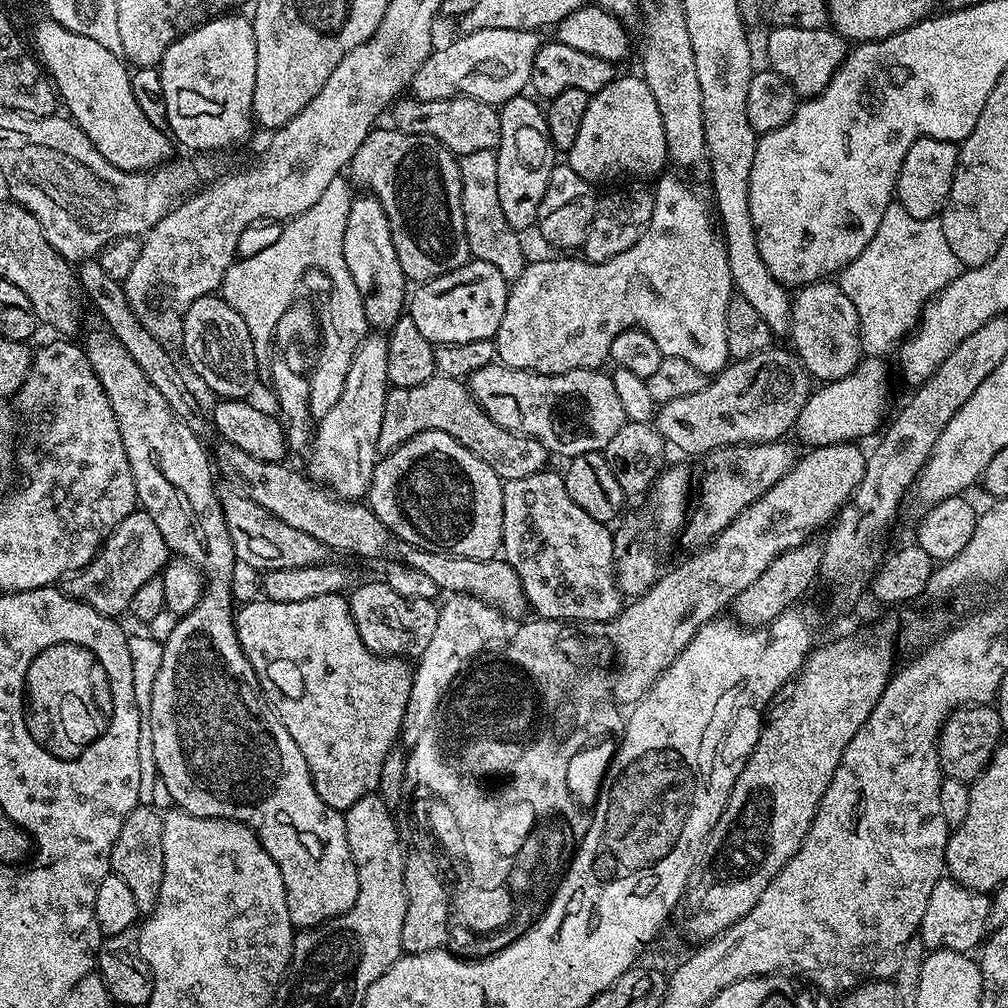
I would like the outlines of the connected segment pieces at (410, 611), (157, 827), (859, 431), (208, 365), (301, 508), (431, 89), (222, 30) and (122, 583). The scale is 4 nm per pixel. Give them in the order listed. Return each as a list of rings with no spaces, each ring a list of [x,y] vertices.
[[[383,582],[360,584],[354,588],[351,589],[352,596],[347,597],[348,605],[354,626],[358,626],[358,634],[370,651],[379,656],[418,658],[426,646],[430,646],[430,638],[434,638],[434,626],[438,626],[440,613],[436,600],[402,598],[402,594],[394,594],[394,590],[390,590],[390,586]]]
[[[137,806],[130,810],[112,851],[112,872],[134,893],[137,913],[147,914],[158,902],[158,890],[162,890],[162,816],[152,806]]]
[[[865,357],[846,378],[827,381],[813,391],[794,429],[807,447],[856,442],[881,429],[890,394],[884,363],[879,357]]]
[[[219,295],[203,296],[186,310],[184,315],[184,339],[182,349],[196,376],[217,397],[225,400],[242,400],[251,397],[256,388],[258,350],[246,330],[246,322],[238,310],[234,310]]]
[[[220,442],[216,452],[214,448],[214,468],[219,479],[224,479],[223,483],[227,487],[241,492],[246,498],[250,498],[250,502],[258,502],[262,510],[270,510],[270,514],[282,518],[286,526],[294,526],[294,530],[302,530],[302,534],[318,538],[318,542],[322,542],[330,550],[336,551],[337,548],[340,552],[365,556],[368,560],[374,559],[375,556],[388,556],[384,558],[409,564],[414,570],[422,570],[422,574],[433,580],[434,586],[441,593],[465,592],[470,596],[476,596],[497,608],[505,618],[520,616],[529,611],[522,582],[507,560],[471,560],[416,548],[413,544],[407,544],[406,541],[392,535],[392,531],[372,513],[367,503],[339,499],[313,483],[303,471],[295,472],[286,465],[284,462],[259,460],[227,442]]]
[[[483,28],[460,34],[445,48],[437,47],[414,74],[410,92],[417,100],[469,96],[483,104],[499,106],[521,95],[531,85],[534,58],[542,37],[533,30],[498,30]]]
[[[240,14],[216,16],[213,20],[200,24],[192,32],[177,38],[160,60],[158,67],[162,78],[162,92],[166,94],[167,131],[179,147],[181,144],[182,147],[193,148],[196,152],[216,152],[219,148],[228,148],[231,144],[246,139],[248,131],[254,128],[254,30],[247,15],[236,15]]]
[[[137,510],[122,518],[95,558],[67,581],[69,584],[66,584],[66,588],[83,604],[89,604],[104,616],[116,618],[119,612],[129,611],[134,594],[142,587],[142,582],[163,573],[169,559],[170,553],[162,538],[162,530],[154,526],[154,518],[150,518],[148,512]]]

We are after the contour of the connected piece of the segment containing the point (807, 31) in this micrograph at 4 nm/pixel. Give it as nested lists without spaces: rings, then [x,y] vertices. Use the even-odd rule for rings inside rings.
[[[776,26],[768,36],[768,64],[771,71],[777,72],[790,86],[794,86],[797,97],[817,96],[830,82],[830,78],[842,61],[848,57],[849,41],[831,27],[795,28],[794,26]]]

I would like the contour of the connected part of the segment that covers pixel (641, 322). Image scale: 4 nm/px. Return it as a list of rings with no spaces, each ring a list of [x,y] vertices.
[[[661,175],[655,181],[653,216],[628,250],[600,263],[585,258],[525,263],[524,273],[511,281],[506,314],[502,314],[502,326],[498,326],[494,337],[499,363],[542,374],[600,368],[603,360],[610,357],[614,338],[631,328],[640,328],[658,342],[658,350],[663,356],[686,358],[690,366],[698,366],[705,374],[715,374],[728,367],[726,310],[734,295],[734,285],[726,246],[714,223],[709,201],[704,201],[678,177],[668,175]]]

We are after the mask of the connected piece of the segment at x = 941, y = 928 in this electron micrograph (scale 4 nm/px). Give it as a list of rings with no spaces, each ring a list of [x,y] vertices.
[[[941,878],[926,902],[926,914],[922,914],[919,938],[928,950],[945,948],[951,952],[971,953],[971,948],[979,949],[989,931],[991,899],[983,892],[971,892],[954,879]]]

